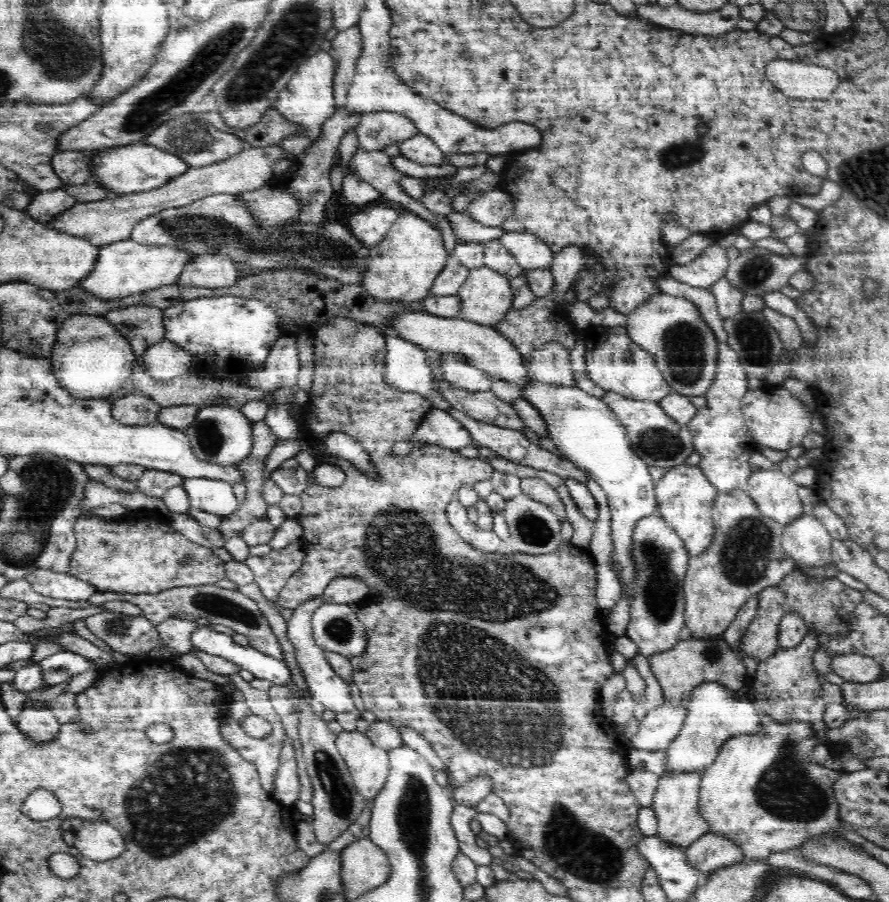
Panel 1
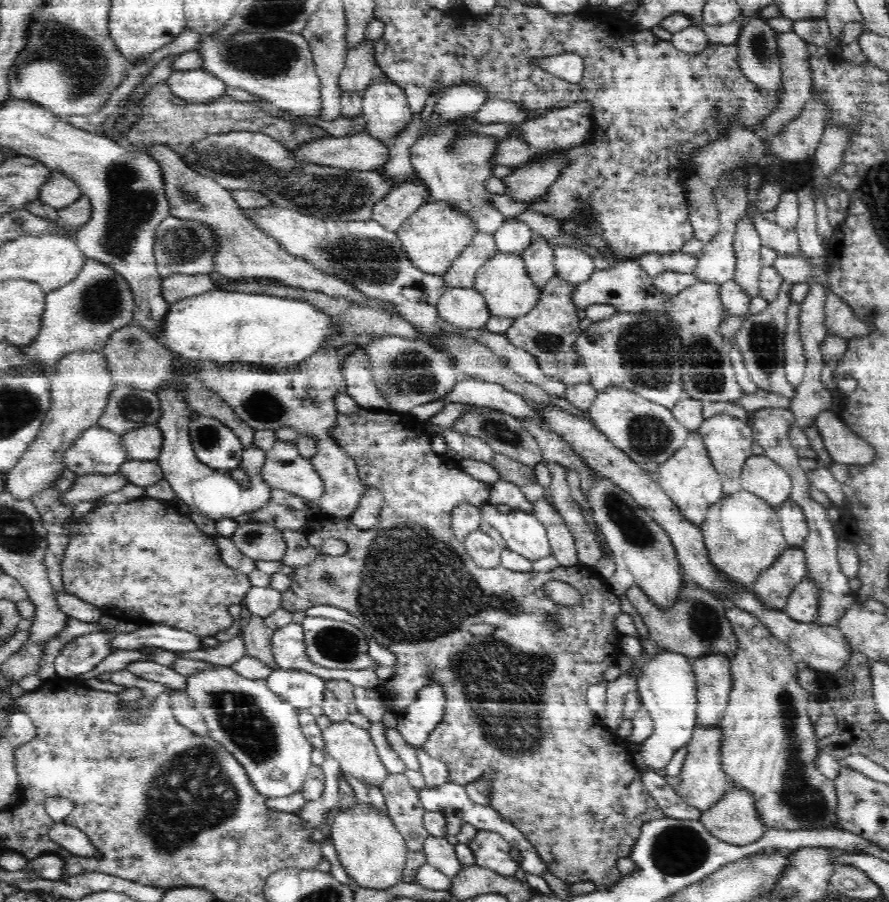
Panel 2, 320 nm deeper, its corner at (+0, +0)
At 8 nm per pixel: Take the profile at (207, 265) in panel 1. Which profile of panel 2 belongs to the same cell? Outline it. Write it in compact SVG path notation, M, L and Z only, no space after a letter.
M174 274L162 280L162 298L175 303L189 296L204 294L216 286L210 274Z

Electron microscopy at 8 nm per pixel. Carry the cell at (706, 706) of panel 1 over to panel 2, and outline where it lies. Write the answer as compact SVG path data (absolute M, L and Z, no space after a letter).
M724 654L689 658L697 683L696 724L718 725L733 688L731 659Z

